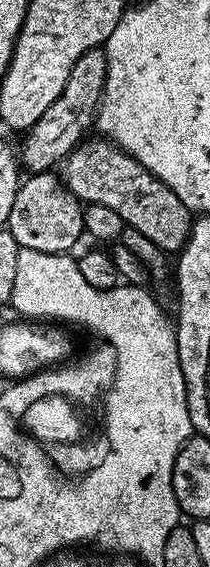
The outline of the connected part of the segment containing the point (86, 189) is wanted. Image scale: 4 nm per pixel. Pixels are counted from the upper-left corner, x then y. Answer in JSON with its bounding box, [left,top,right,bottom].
[64,140,192,255]

